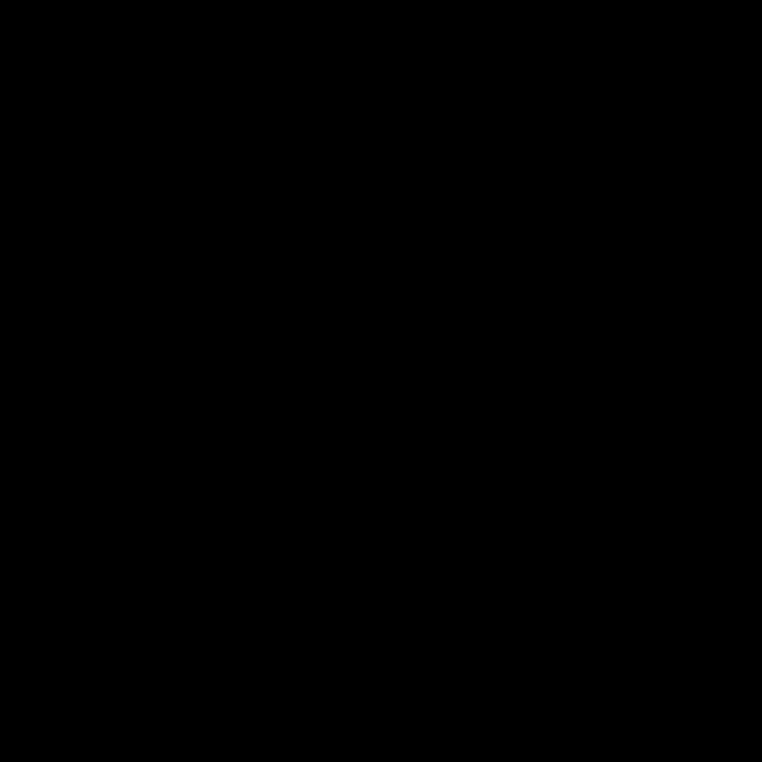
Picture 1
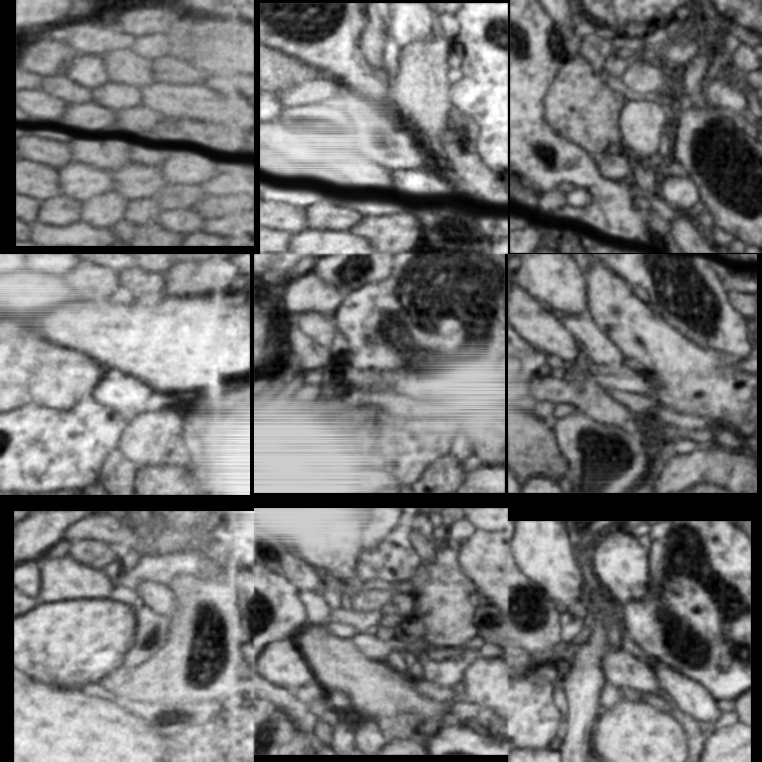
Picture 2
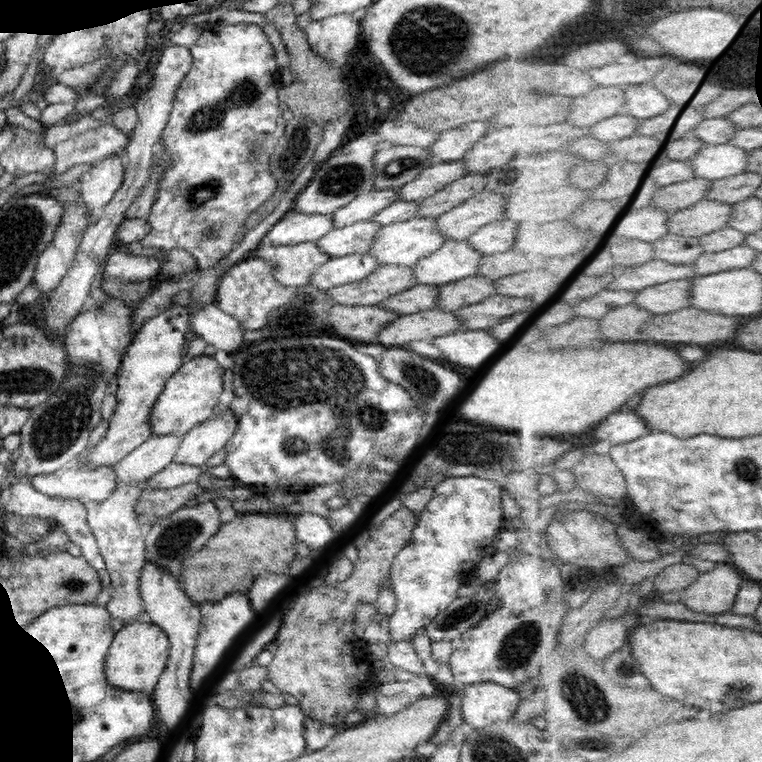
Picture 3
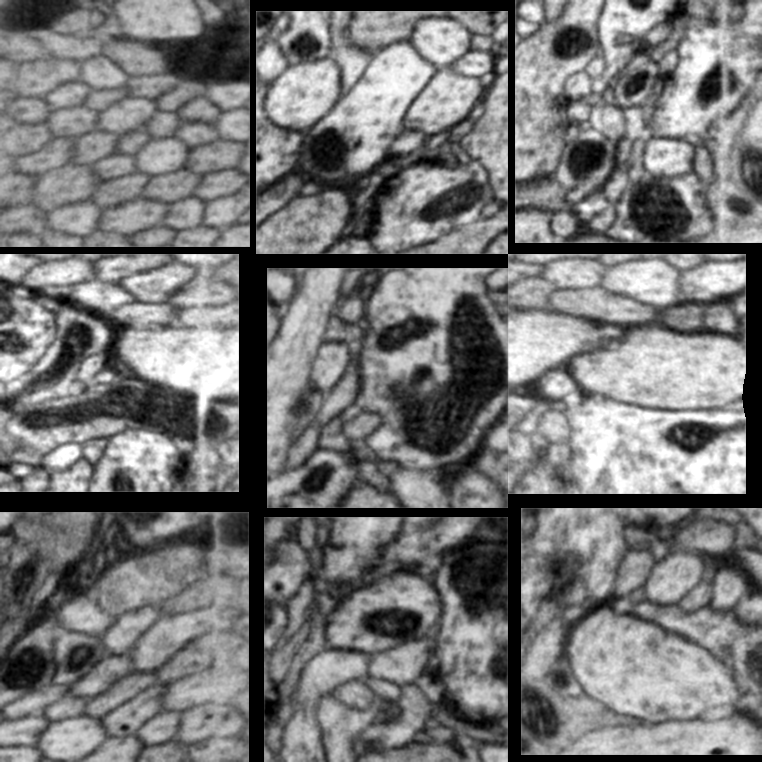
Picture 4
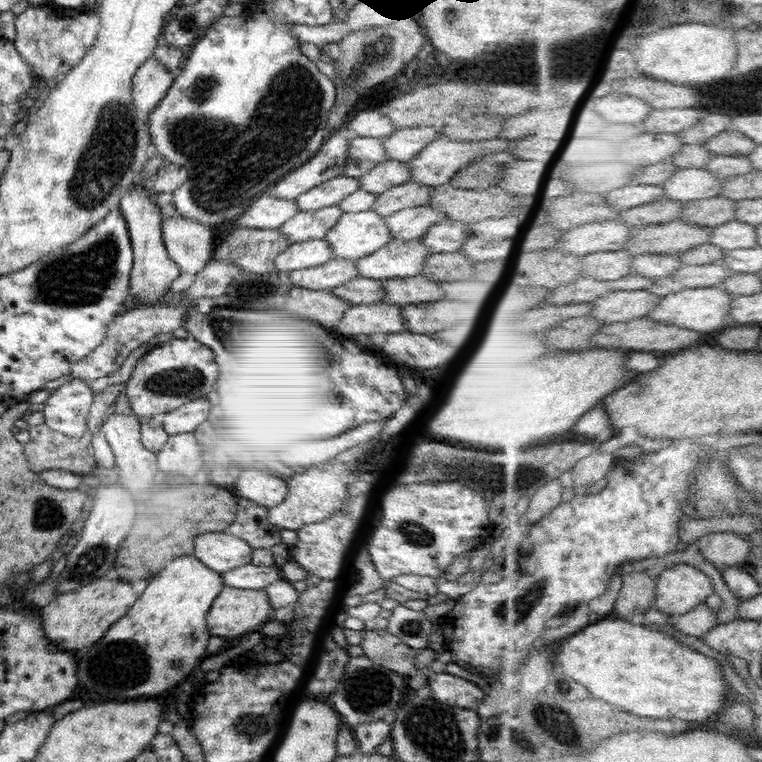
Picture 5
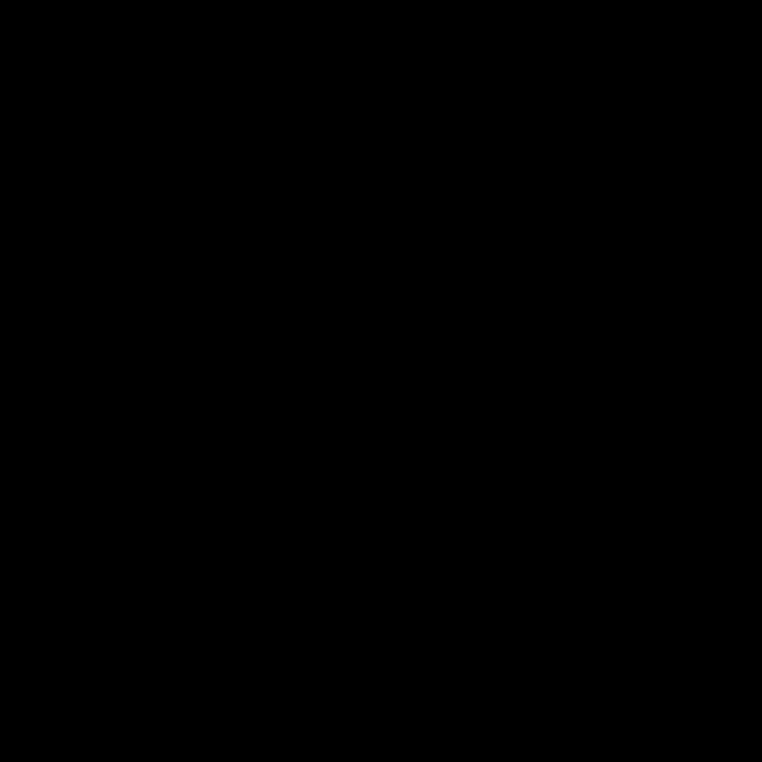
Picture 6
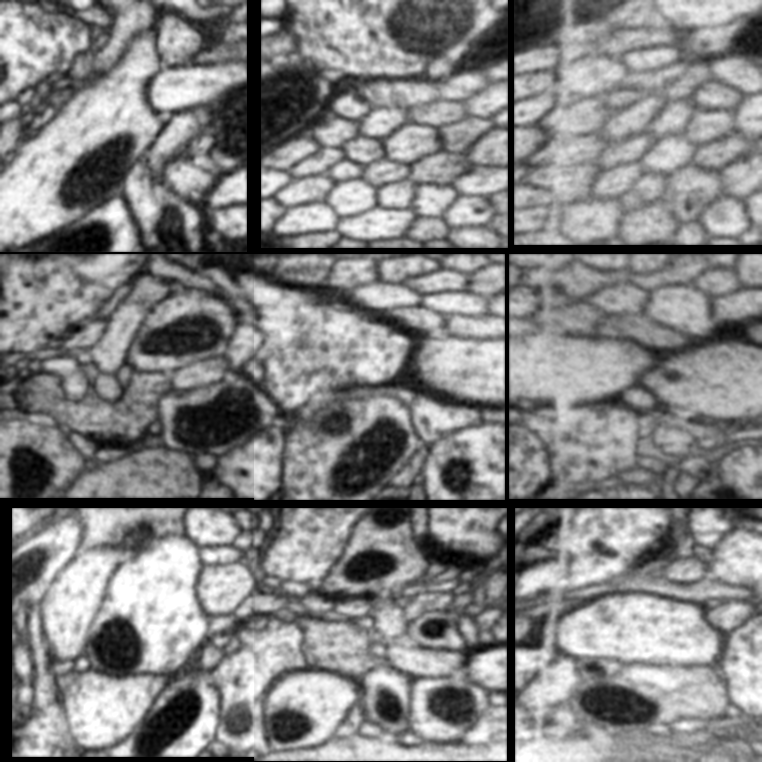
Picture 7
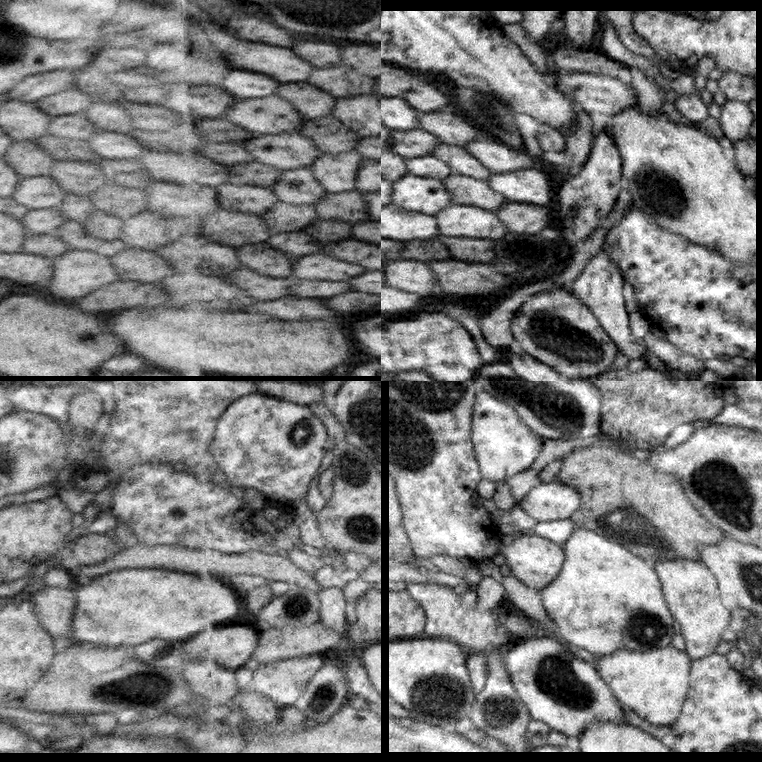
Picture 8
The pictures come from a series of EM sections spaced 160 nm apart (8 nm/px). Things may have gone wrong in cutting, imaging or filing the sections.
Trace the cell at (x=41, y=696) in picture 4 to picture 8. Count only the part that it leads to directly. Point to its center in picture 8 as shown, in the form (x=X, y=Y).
(x=463, y=162)

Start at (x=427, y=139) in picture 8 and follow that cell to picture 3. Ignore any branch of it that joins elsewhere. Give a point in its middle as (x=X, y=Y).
(x=436, y=176)

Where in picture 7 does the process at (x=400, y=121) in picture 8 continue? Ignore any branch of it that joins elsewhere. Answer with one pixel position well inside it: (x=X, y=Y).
(x=379, y=122)

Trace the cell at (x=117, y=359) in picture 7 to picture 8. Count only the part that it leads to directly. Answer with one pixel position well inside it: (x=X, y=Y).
(x=601, y=286)

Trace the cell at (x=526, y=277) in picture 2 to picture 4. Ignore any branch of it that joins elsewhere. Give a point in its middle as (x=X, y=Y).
(x=392, y=608)

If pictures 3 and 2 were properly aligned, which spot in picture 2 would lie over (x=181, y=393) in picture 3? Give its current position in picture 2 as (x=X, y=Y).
(x=576, y=288)

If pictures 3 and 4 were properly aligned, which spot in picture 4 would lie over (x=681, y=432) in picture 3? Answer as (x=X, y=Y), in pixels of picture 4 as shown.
(x=621, y=403)

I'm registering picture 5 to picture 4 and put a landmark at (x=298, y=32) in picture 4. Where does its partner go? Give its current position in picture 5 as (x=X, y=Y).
(x=100, y=539)

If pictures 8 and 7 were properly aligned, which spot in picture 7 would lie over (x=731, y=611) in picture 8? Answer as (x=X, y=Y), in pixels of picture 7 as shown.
(x=30, y=636)

